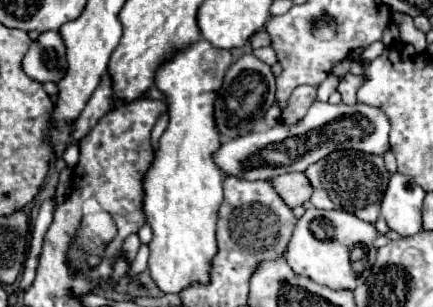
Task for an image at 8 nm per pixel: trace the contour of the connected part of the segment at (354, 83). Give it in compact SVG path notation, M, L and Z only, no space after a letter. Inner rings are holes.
M348 73L348 75L344 75L340 79L338 91L342 93L342 101L344 103L348 103L348 105L354 105L356 103L356 89L360 87L360 83L362 83L362 77L356 77L352 73Z

